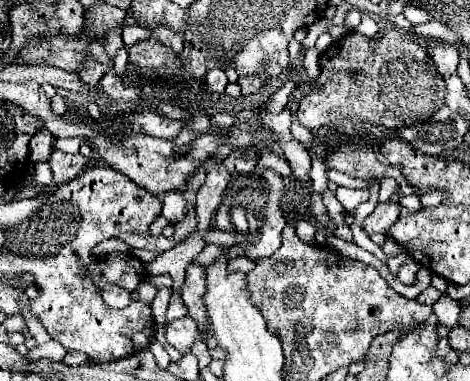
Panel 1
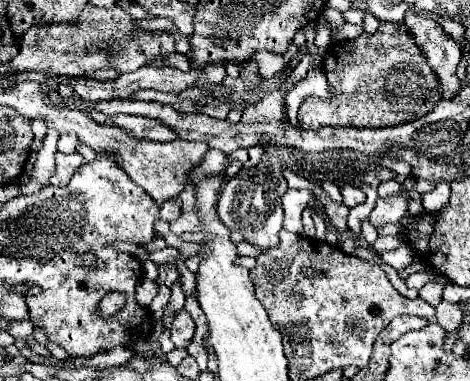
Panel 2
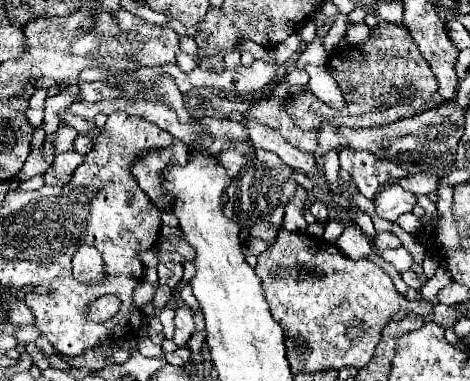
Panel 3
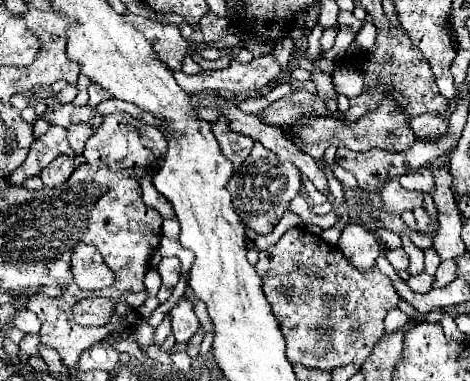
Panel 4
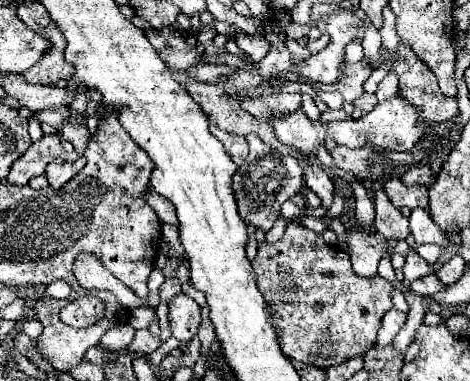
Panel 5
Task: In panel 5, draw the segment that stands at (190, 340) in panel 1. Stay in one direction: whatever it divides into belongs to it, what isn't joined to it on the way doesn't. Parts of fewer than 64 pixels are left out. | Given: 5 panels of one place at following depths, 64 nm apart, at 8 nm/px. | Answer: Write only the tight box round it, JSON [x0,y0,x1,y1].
[168,294,200,342]

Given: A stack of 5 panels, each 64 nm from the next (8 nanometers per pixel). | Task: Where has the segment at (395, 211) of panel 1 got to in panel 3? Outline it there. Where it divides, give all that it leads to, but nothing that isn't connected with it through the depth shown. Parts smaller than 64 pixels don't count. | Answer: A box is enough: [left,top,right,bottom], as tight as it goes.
[374,184,416,220]

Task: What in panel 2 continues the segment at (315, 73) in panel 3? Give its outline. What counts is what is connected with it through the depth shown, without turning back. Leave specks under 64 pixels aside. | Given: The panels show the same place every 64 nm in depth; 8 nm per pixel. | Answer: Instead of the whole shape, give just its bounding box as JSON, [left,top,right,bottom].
[286,70,330,122]

